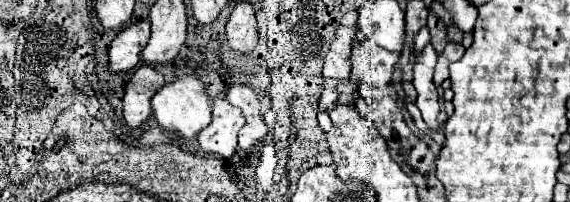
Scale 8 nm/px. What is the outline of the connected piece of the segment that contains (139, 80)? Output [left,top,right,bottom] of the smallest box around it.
[123,66,165,128]

